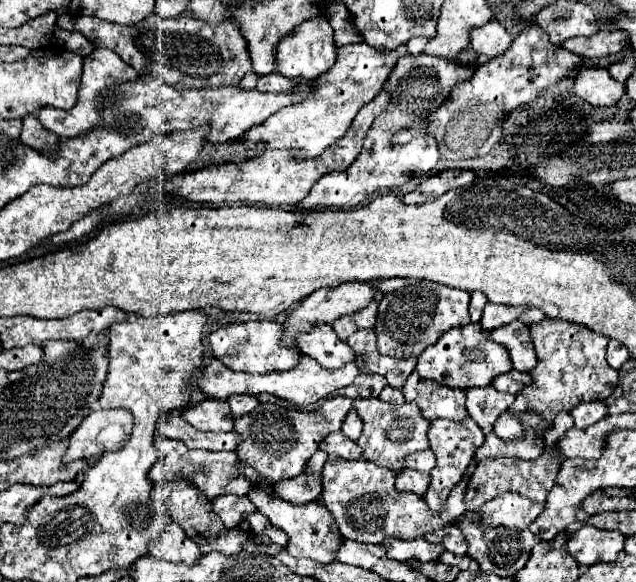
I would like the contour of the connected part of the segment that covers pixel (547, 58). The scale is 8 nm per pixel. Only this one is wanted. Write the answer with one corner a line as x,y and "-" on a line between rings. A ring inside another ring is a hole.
538,25
526,27
502,55
482,63
474,73
474,79
454,87
450,103
444,103
426,119
426,123
414,123
410,131
398,133
398,143
408,143
418,131
434,135
438,139
440,155
448,161
464,161
472,157
484,157
502,137
502,123
508,113
530,103
538,93
560,81
564,75
580,65
582,57
570,55
570,51
554,47

